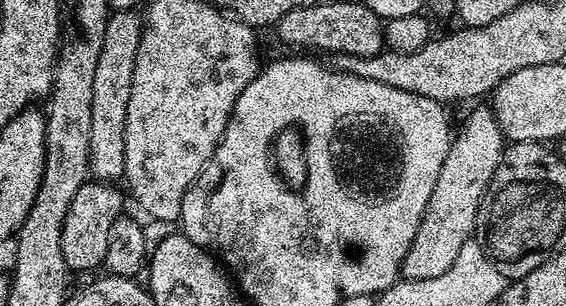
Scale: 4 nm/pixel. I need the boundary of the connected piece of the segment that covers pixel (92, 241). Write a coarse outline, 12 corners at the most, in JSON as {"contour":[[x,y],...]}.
{"contour":[[90,179],[63,219],[70,271],[104,262],[123,213],[116,184]]}

